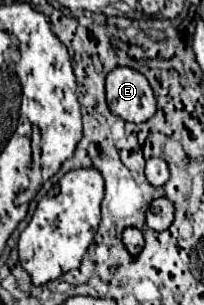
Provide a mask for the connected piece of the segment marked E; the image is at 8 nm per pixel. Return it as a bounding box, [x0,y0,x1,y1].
[107,67,157,123]

